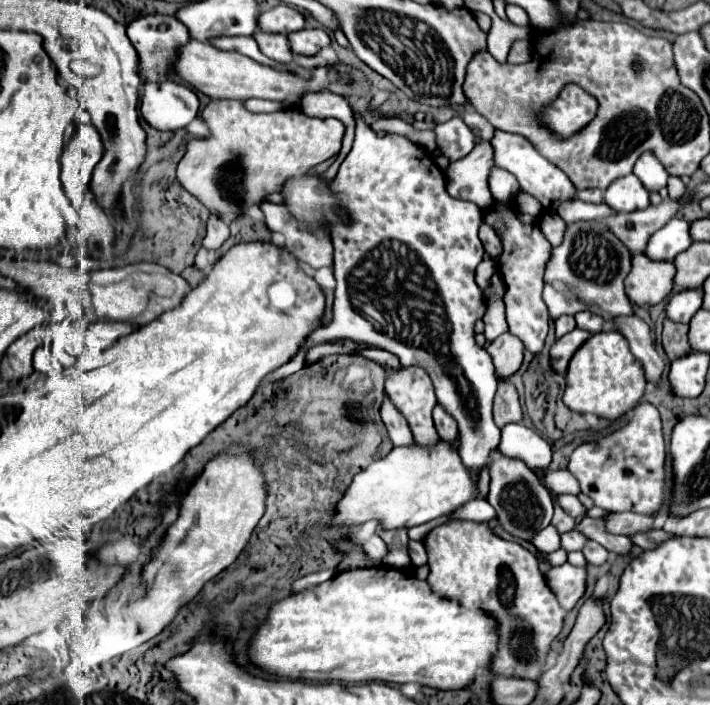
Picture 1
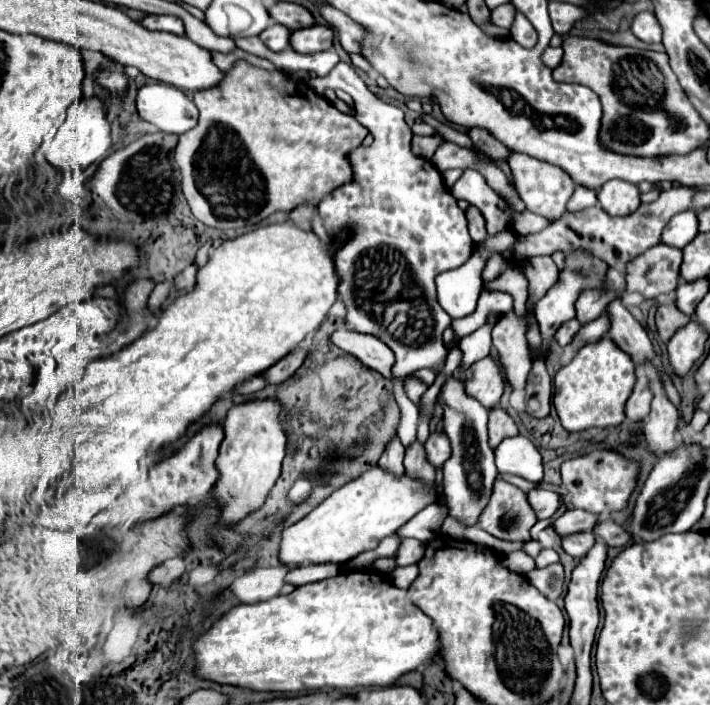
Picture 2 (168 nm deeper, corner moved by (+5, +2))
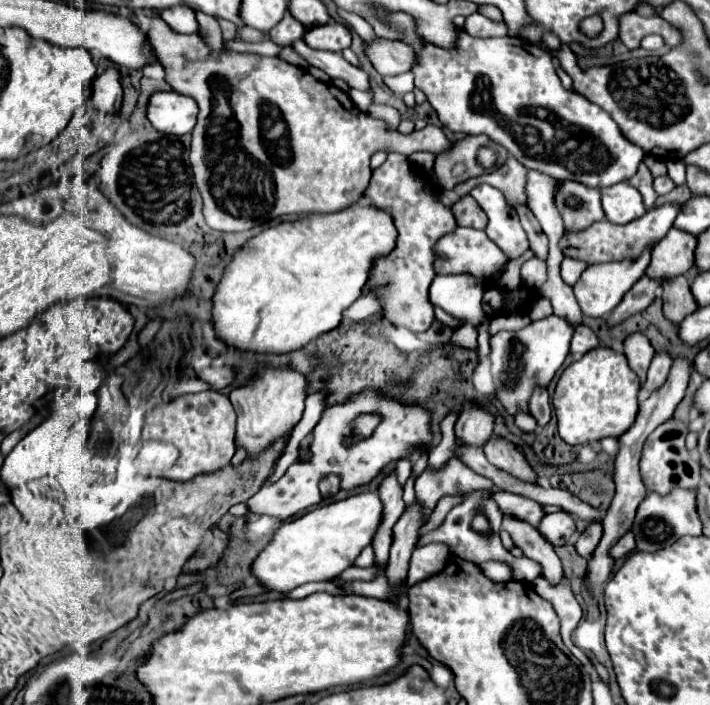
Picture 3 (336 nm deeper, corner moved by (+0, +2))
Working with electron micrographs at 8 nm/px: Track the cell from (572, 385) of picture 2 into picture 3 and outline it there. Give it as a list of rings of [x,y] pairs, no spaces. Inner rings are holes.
[[[604,345],[588,351],[562,371],[552,397],[560,437],[568,445],[582,445],[608,435],[622,435],[636,419],[638,391],[640,379],[630,369],[624,353]]]

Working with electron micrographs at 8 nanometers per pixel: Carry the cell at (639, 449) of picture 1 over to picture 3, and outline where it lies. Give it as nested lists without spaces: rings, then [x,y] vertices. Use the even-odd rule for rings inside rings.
[[[656,353],[652,359],[652,365],[648,369],[648,377],[642,383],[642,391],[656,391],[660,385],[664,385],[668,371],[672,367],[672,357],[668,353]]]

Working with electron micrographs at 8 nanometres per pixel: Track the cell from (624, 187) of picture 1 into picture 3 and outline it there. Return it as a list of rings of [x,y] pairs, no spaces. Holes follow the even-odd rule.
[[[616,183],[602,191],[602,207],[606,219],[612,223],[626,223],[646,213],[640,193],[628,183]]]

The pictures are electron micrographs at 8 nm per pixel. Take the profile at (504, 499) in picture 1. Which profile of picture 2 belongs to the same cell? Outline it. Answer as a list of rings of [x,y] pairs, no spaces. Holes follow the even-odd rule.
[[[501,479],[495,481],[491,501],[479,519],[479,527],[497,539],[505,541],[531,541],[529,529],[537,523],[525,493]]]

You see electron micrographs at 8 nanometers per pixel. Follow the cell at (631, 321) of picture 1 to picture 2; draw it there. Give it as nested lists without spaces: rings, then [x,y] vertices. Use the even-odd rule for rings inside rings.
[[[643,365],[643,371],[647,377],[651,377],[651,389],[655,393],[655,399],[651,403],[651,413],[643,419],[643,435],[647,441],[647,449],[663,457],[665,453],[671,453],[677,449],[677,409],[667,401],[667,395],[661,387],[661,381],[657,377],[657,371],[651,365]]]

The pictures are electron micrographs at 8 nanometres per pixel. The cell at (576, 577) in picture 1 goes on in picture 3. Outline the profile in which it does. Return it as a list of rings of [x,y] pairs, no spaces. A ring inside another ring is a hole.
[[[538,577],[536,583],[532,583],[532,587],[540,597],[544,597],[546,601],[550,601],[554,605],[554,609],[556,609],[556,613],[560,617],[560,623],[562,623],[562,639],[564,639],[564,643],[570,647],[570,651],[581,662],[589,663],[588,657],[580,649],[576,649],[572,645],[572,641],[570,641],[570,633],[574,631],[576,623],[582,617],[582,609],[580,609],[578,601],[576,601],[576,597],[574,597],[574,593],[570,589],[570,581],[564,577],[564,581],[560,581],[560,585],[548,585],[548,581]]]

